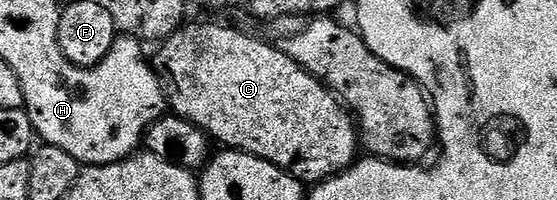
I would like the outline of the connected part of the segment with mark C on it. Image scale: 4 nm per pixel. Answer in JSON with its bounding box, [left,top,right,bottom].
[154,26,358,184]

